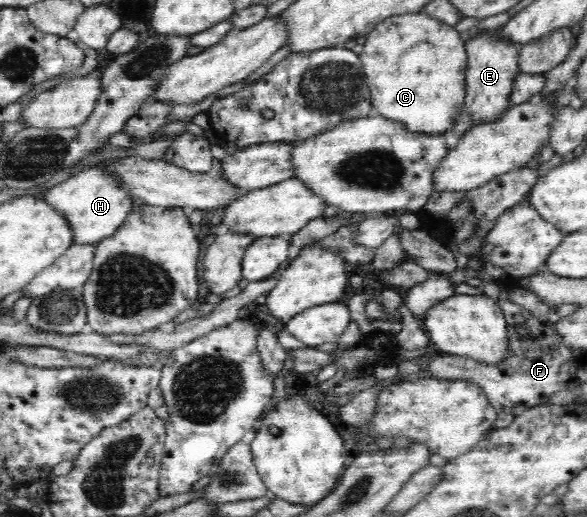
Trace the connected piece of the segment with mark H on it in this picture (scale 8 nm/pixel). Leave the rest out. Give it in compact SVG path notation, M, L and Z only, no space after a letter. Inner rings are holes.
M114 158L105 159L94 167L75 172L67 180L53 186L43 196L47 203L55 208L68 221L73 232L73 242L76 244L98 244L100 240L112 236L121 224L124 224L126 217L134 208L132 197L119 185L119 178L115 178L111 172L107 172L105 166Z

